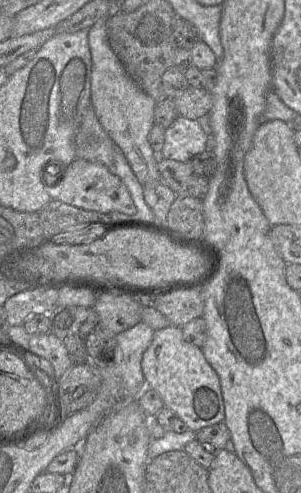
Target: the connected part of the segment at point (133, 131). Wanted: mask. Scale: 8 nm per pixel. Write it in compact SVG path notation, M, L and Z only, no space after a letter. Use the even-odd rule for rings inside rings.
M108 18L99 19L88 31L88 44L92 59L91 105L103 129L123 152L140 183L144 185L160 182L161 174L158 169L157 153L153 151L148 140L149 132L155 124L154 112L156 101L129 75L111 49L106 29Z

